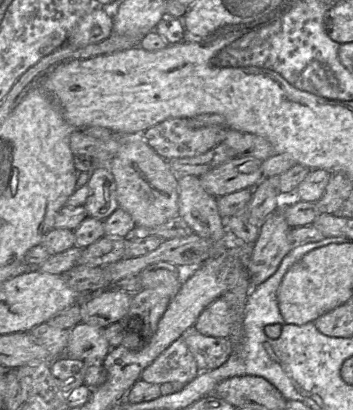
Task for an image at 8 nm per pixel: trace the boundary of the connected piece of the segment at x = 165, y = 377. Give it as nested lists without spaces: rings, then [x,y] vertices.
[[[179,338],[140,374],[140,380],[153,384],[193,381],[200,371],[185,342]]]

